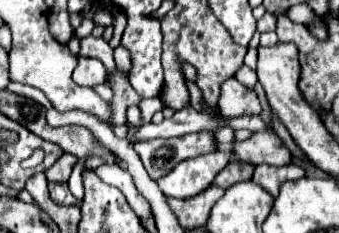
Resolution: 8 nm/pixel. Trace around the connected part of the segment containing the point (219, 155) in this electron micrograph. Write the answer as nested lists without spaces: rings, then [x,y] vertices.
[[[214,150],[204,156],[188,158],[180,162],[170,174],[160,178],[158,186],[162,194],[168,198],[200,194],[214,182],[216,174],[230,162],[230,156],[230,152]]]

